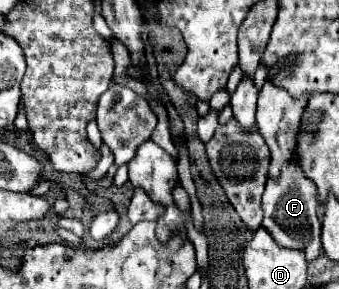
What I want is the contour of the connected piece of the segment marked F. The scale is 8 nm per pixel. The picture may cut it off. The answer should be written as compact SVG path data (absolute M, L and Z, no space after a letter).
M266 79L264 89L258 97L258 111L256 111L256 125L260 135L264 137L272 161L268 169L268 181L262 195L262 211L264 221L262 227L274 237L274 241L282 247L300 249L306 255L306 261L314 261L322 253L320 243L320 205L316 201L316 189L310 179L302 175L300 165L294 161L296 157L296 133L300 127L300 119L308 97L292 99L280 87L274 87L270 79Z

